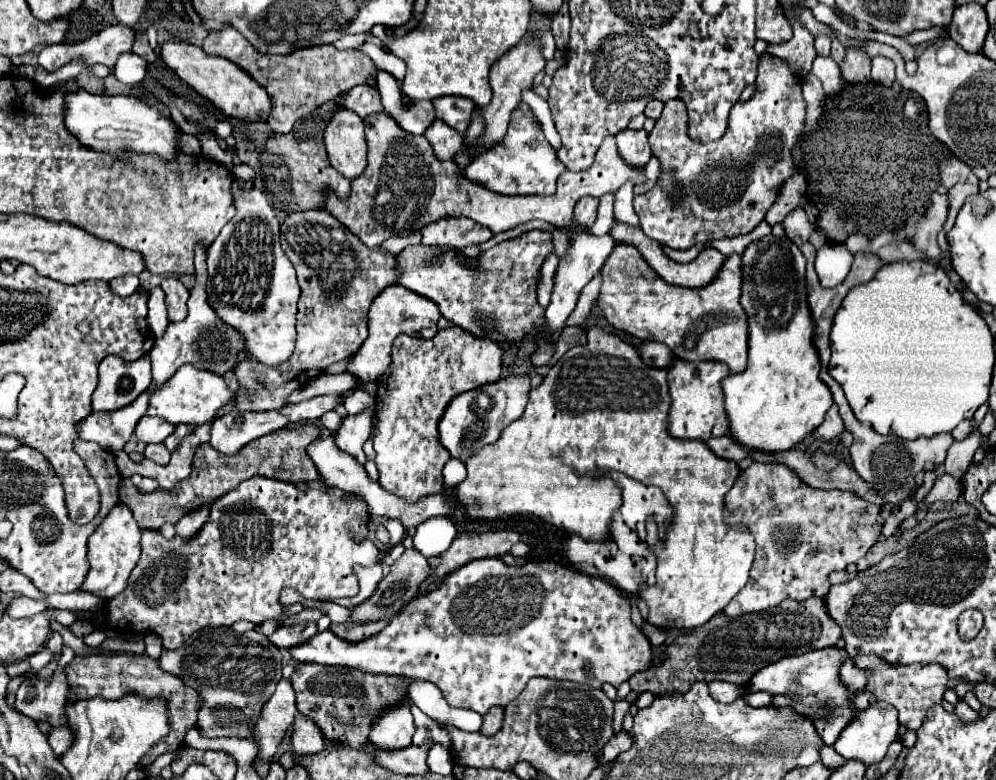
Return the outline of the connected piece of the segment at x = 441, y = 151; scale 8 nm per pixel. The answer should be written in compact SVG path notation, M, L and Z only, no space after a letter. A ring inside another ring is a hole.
M435 120L429 126L429 130L425 132L425 138L433 146L437 160L451 160L461 150L461 144L463 144L463 136L455 134L451 130L451 126L447 126L439 120Z

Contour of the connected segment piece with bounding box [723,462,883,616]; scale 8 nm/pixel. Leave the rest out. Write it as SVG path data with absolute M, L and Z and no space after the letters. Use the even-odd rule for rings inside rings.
M753 462L745 472L739 474L735 486L727 494L725 520L731 526L745 526L753 532L755 542L757 542L757 554L755 554L749 582L723 608L723 614L743 616L743 614L769 610L769 608L777 606L779 602L783 602L785 598L793 598L793 600L801 602L811 596L825 596L831 586L829 572L845 570L847 564L863 558L869 552L869 548L881 540L883 524L879 522L879 512L881 512L879 506L865 502L863 498L859 500L855 494L847 494L847 492L843 492L841 496L835 494L835 498L829 498L829 494L819 494L819 506L803 506L803 504L811 504L811 502L807 502L807 496L809 496L807 488L809 486L795 474L795 470L791 470L789 466L779 464L779 462L771 462L771 464ZM785 534L791 536L789 548L785 548L781 544L781 536L785 536Z

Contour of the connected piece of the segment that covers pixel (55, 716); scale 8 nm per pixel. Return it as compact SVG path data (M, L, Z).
M63 648L63 654L59 658L59 666L47 680L23 680L23 684L17 690L17 702L15 708L33 718L33 720L45 720L51 726L67 726L67 714L65 714L65 700L69 692L65 666L71 662L75 652L67 652Z

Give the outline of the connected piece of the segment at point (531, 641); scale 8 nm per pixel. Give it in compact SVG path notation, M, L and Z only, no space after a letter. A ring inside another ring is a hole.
M483 558L483 560L473 560L465 566L461 566L459 570L451 572L449 578L445 576L441 580L441 584L435 590L429 590L425 594L415 596L407 606L403 606L403 610L375 636L371 636L367 642L343 642L341 638L337 638L335 634L331 634L329 630L325 632L317 632L313 638L309 638L307 642L303 642L301 646L293 646L289 650L291 658L295 662L309 662L309 664L325 664L325 666L351 666L351 668L359 668L359 670L367 670L369 674L393 674L393 676L405 676L405 678L419 678L419 680L427 680L433 682L435 686L439 686L439 690L443 692L445 700L451 706L461 706L461 708L471 708L479 714L487 714L491 706L501 706L505 708L511 700L515 700L519 696L519 692L525 688L525 684L531 678L553 678L553 680L571 680L571 682L579 682L579 684L587 684L591 688L601 688L605 682L619 686L621 682L627 682L633 674L637 672L645 672L651 668L653 664L653 654L651 654L651 646L649 640L643 636L643 632L633 626L631 622L631 606L629 600L623 598L619 594L619 590L615 586L609 586L607 580L603 578L595 578L589 574L581 574L577 570L571 570L567 566L561 566L557 562L527 562L523 566L509 566L505 564L501 558ZM591 664L591 670L585 672L583 666Z

